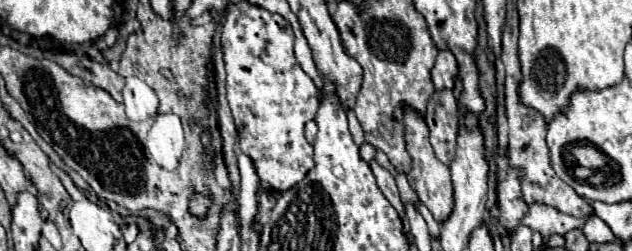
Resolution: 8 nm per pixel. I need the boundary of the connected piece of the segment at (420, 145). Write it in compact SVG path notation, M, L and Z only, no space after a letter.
M403 108L403 132L405 132L405 140L407 140L407 152L411 156L411 172L407 174L409 186L419 194L421 202L431 210L435 220L443 222L453 210L453 184L451 184L449 166L445 166L433 154L431 142L427 136L427 124L425 124L423 116L419 112L415 112L415 108Z

